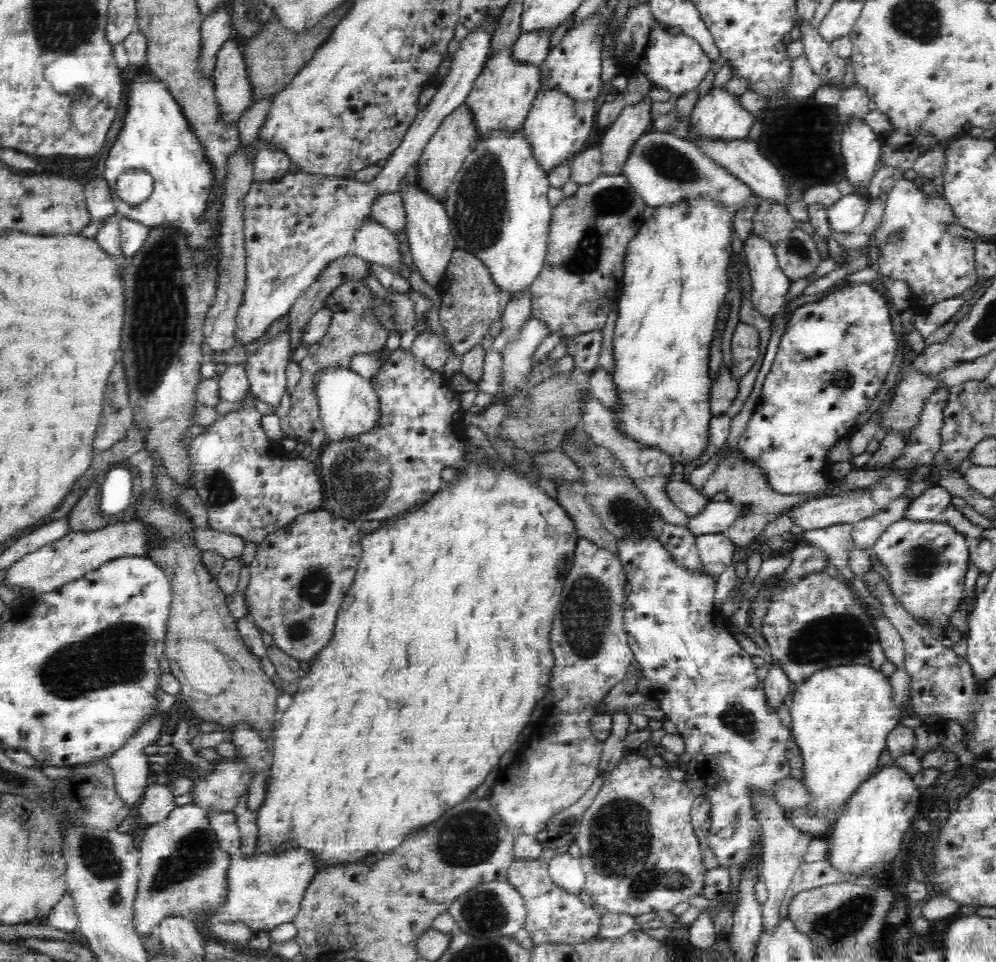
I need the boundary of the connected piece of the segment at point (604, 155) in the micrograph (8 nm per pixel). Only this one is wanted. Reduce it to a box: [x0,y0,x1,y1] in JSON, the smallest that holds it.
[600,95,653,175]

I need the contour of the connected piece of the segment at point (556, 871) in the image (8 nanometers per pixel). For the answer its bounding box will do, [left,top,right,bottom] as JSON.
[547,852,586,896]

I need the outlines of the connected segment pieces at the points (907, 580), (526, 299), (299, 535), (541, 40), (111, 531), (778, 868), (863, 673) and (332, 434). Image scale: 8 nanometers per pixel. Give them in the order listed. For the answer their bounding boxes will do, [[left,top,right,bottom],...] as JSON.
[[872,518,970,640],[492,289,533,353],[244,508,362,662],[512,26,558,66],[3,520,162,594],[747,788,813,929],[790,664,899,825],[313,367,379,440]]

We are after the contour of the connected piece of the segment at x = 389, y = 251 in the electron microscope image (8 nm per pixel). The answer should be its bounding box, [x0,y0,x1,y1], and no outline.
[352,217,403,272]

